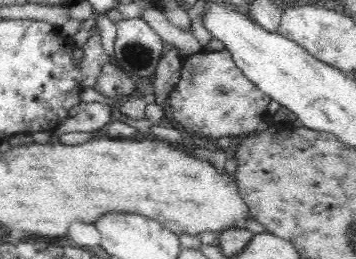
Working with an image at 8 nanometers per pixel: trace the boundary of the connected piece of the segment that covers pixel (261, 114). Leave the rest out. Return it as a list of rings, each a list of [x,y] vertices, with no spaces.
[[[227,49],[213,52],[204,50],[187,55],[182,62],[178,82],[168,95],[171,119],[190,133],[203,133],[213,138],[256,133],[255,129],[265,119],[267,105],[271,101],[237,68]]]

